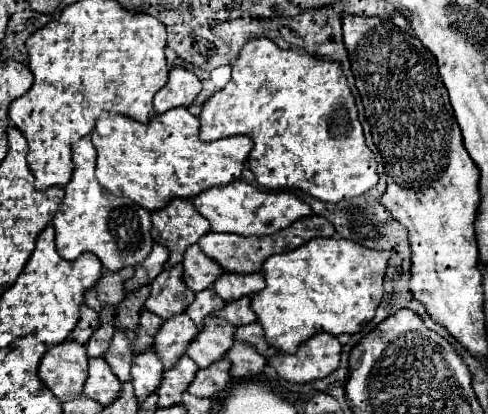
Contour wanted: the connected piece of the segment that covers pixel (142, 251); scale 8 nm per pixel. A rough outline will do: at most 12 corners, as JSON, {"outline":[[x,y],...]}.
{"outline":[[89,138],[53,218],[69,262],[91,252],[105,270],[141,264],[151,214],[95,178]]}

